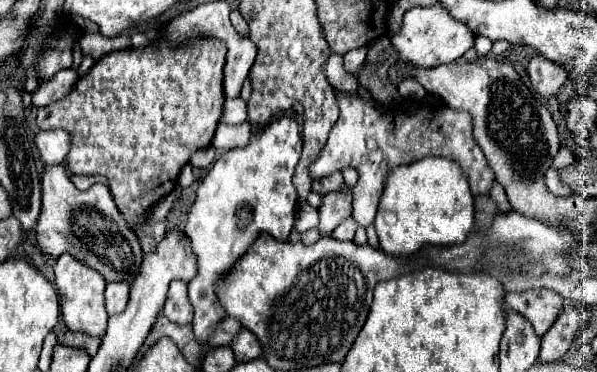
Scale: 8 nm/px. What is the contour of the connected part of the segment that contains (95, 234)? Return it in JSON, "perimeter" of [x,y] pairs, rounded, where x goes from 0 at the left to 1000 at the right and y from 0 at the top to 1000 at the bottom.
{"perimeter":[[[107,444],[77,449],[70,470],[70,567],[60,599],[60,653],[74,685],[97,696],[104,680],[124,685],[141,712],[161,723],[174,750],[221,761],[235,734],[241,680],[228,626],[204,589],[188,519],[178,497],[154,497],[147,513],[131,513]]]}

